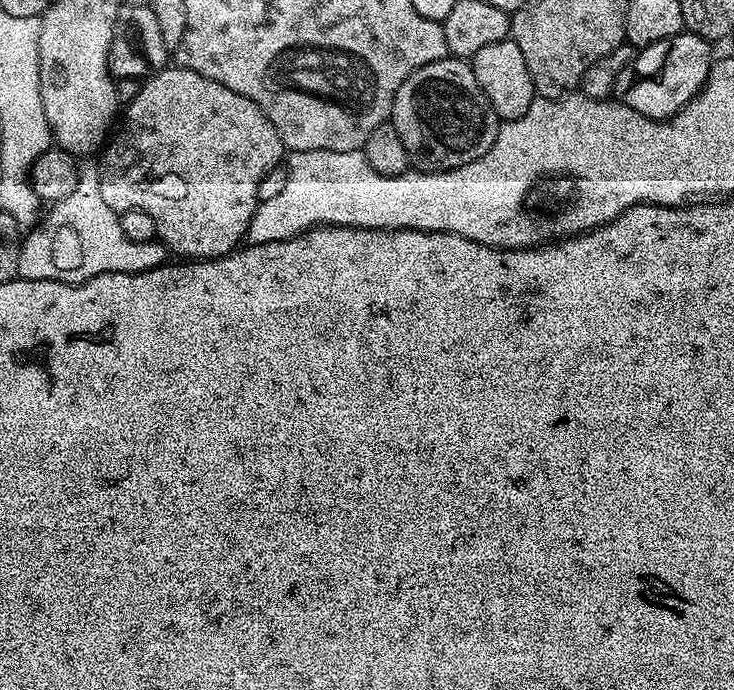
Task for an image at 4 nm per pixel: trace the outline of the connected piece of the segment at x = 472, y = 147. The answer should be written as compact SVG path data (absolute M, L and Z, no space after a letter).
M445 58L422 66L402 82L394 98L390 127L421 169L447 170L482 158L494 146L498 117L482 94L471 63L464 58Z

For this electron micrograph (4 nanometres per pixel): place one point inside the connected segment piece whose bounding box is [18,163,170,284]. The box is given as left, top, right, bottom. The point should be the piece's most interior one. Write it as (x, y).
(80, 237)

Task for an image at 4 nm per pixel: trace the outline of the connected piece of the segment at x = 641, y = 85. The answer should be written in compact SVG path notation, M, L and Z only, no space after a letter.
M687 30L639 49L618 76L615 99L651 120L671 120L701 92L714 63L713 45Z

